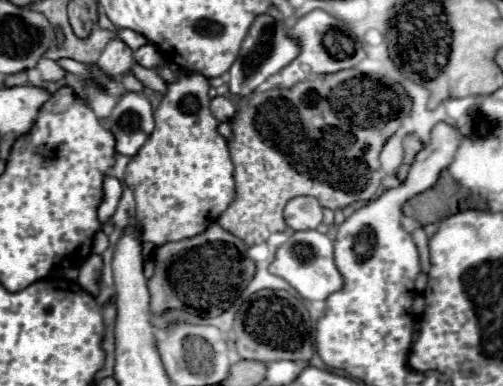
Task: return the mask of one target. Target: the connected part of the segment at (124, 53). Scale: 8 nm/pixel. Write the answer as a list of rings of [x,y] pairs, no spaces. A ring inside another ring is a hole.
[[[114,38],[112,42],[108,42],[108,46],[104,48],[104,52],[100,54],[98,58],[98,68],[110,76],[112,80],[120,80],[126,72],[130,72],[134,64],[134,58],[132,58],[132,50],[120,42],[118,38]]]

